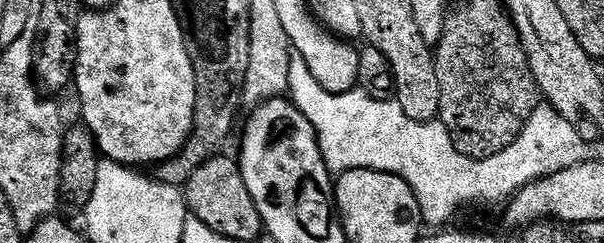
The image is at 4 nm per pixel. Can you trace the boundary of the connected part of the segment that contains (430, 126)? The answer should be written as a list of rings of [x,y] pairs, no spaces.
[[[300,53],[291,54],[289,79],[294,86],[289,93],[290,100],[314,127],[332,174],[346,173],[349,169],[376,169],[405,179],[423,206],[424,222],[435,225],[431,227],[446,226],[443,224],[453,220],[462,205],[484,201],[487,205],[506,206],[530,181],[553,175],[581,160],[578,147],[567,145],[567,120],[546,103],[538,105],[521,135],[505,151],[476,159],[457,151],[442,121],[409,119],[398,100],[378,101],[362,91],[330,93],[316,87]]]

